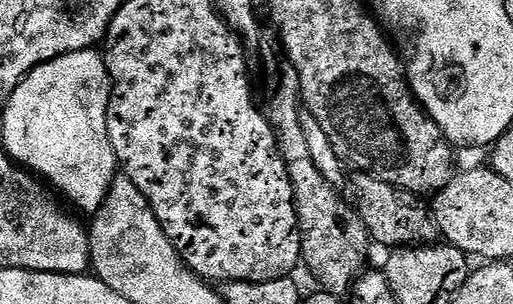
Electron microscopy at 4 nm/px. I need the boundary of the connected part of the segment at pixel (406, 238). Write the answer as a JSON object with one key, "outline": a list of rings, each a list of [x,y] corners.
{"outline":[[[352,170],[351,191],[355,194],[353,206],[359,212],[368,236],[375,239],[386,249],[396,247],[414,247],[416,245],[431,245],[440,238],[439,227],[435,224],[432,208],[427,207],[422,198],[381,181],[377,177],[367,175],[363,171]]]}

